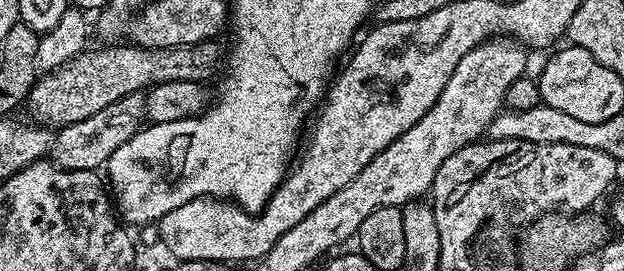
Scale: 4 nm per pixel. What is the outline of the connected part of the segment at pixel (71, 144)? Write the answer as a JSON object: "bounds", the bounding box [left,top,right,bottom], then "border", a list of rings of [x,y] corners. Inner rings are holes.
{"bounds":[52,92,145,170],"border":[[[140,92],[127,95],[103,107],[103,111],[91,115],[91,119],[79,119],[79,123],[60,126],[53,138],[52,160],[62,169],[100,170],[114,151],[135,136],[145,120],[144,96]]]}

